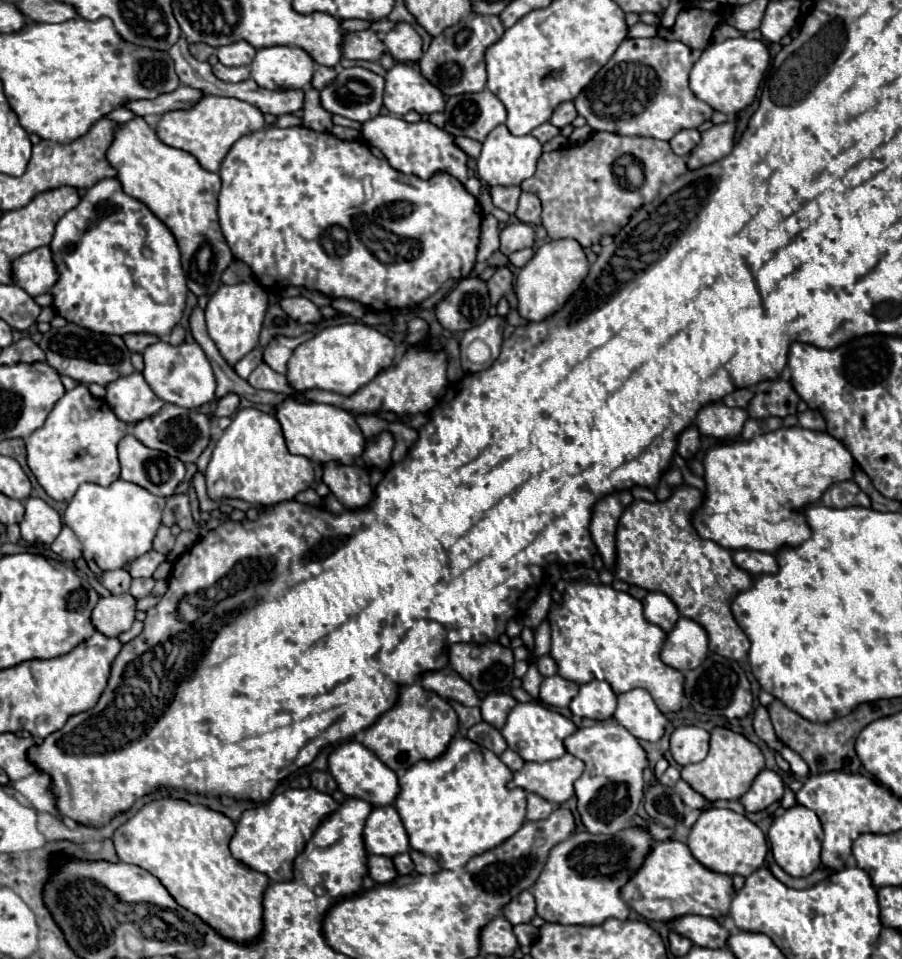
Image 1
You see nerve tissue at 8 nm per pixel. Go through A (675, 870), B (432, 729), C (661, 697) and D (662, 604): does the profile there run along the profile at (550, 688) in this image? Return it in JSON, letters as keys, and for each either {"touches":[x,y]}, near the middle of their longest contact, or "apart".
{"A":"apart","B":"apart","C":{"touches":[568,679]},"D":"apart"}

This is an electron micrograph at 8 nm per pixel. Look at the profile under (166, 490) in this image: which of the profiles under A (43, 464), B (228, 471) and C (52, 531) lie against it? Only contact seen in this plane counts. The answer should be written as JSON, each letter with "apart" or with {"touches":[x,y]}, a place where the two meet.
{"A":{"touches":[118,454]},"B":"apart","C":"apart"}

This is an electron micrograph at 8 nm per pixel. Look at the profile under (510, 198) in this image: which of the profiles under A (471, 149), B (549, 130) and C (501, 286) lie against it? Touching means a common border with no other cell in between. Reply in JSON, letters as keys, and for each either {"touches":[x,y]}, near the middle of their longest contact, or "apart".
{"A":"apart","B":"apart","C":"apart"}

